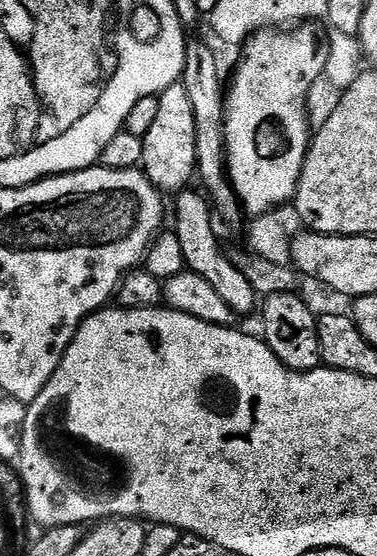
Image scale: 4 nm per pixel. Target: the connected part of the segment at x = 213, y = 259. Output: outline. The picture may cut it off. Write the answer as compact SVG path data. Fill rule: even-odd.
M184 190L175 197L176 200L176 225L174 231L178 242L182 242L182 254L184 255L185 265L191 271L197 272L210 286L214 286L214 291L230 306L230 310L237 316L244 316L247 312L257 311L258 297L254 286L234 266L229 253L220 249L220 240L216 237L216 228L212 225L213 213L210 211L210 204L203 195L192 192L193 190ZM208 210L210 213L208 213ZM257 303L257 304L256 304Z

